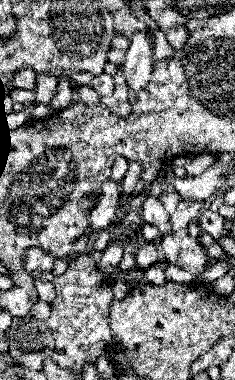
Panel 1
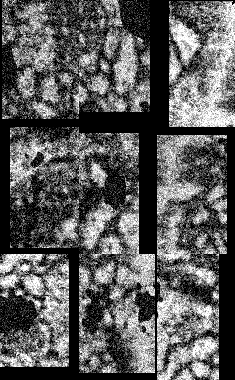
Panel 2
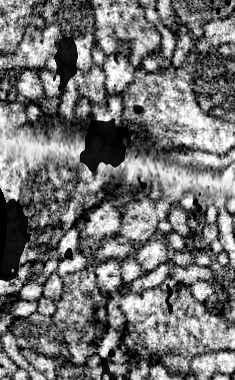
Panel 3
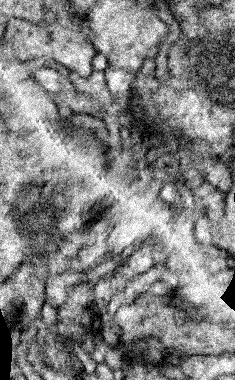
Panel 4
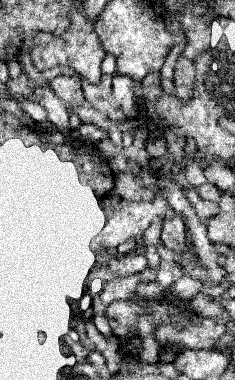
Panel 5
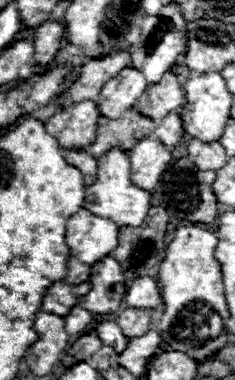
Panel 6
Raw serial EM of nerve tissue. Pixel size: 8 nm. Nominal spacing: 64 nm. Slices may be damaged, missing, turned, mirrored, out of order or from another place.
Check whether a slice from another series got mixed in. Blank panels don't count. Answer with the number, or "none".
6

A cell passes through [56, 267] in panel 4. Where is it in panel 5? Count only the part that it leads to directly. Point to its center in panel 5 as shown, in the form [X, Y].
[128, 221]

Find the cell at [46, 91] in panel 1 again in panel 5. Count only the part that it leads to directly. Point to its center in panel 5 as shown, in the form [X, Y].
[70, 89]

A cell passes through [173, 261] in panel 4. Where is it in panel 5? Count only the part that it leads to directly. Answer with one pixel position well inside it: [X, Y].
[168, 273]

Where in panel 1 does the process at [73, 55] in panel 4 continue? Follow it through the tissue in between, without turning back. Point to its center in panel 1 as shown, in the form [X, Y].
[70, 33]

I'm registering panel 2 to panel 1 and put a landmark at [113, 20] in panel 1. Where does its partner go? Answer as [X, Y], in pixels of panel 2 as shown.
[108, 17]

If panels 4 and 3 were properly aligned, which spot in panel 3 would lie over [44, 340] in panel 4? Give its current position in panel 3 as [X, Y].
[36, 327]

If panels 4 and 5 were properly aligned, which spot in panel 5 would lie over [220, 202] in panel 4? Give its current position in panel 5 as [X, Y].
[231, 203]

